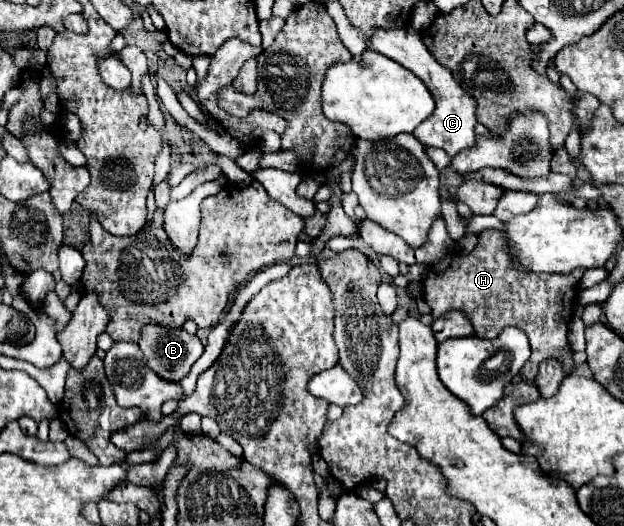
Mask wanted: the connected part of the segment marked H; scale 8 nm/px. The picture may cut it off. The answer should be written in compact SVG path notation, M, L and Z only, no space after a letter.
M484 230L478 236L478 244L470 254L450 252L436 266L430 268L422 286L424 300L432 308L432 316L438 318L450 310L462 310L474 330L476 336L498 336L502 328L516 326L526 332L532 358L520 370L522 380L534 380L538 374L538 364L544 358L558 358L566 374L572 374L572 350L566 338L568 322L572 318L572 298L576 298L576 286L582 278L584 270L572 270L570 274L534 274L518 268L510 258L510 248L502 232Z

